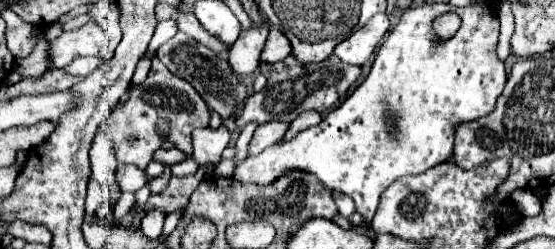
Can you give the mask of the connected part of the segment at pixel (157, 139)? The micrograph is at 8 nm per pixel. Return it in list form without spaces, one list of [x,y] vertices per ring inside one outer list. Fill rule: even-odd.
[[[154,58],[148,78],[138,86],[130,86],[130,94],[126,102],[124,104],[118,102],[112,108],[112,114],[108,120],[108,134],[112,138],[112,148],[114,148],[118,164],[134,164],[140,170],[144,170],[150,160],[142,160],[142,154],[154,154],[166,140],[172,142],[182,152],[190,154],[192,130],[206,128],[208,120],[210,120],[210,110],[206,102],[200,98],[200,94],[186,80],[170,74],[166,66],[158,58]],[[160,120],[168,120],[166,136],[158,134]],[[130,136],[134,136],[136,140],[130,142],[128,140]]]

